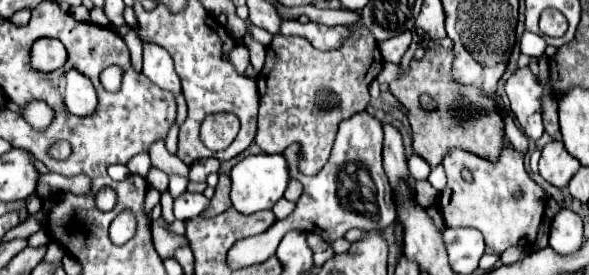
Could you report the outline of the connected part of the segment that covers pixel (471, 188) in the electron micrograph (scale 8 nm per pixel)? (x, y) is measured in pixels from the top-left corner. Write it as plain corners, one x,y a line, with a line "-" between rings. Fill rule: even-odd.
508,140
504,142
502,154
496,162
490,162
460,148
452,148
446,152
442,164
448,176
448,184
446,190
440,194
438,206
444,212
444,222
448,228
470,226
480,230
484,234
486,246
496,250
496,254
502,254
510,246
534,244
548,196
528,176
524,168
524,156
516,152
-
462,166
470,168
474,176
472,182
460,178
-
446,194
448,194
448,204
446,204

